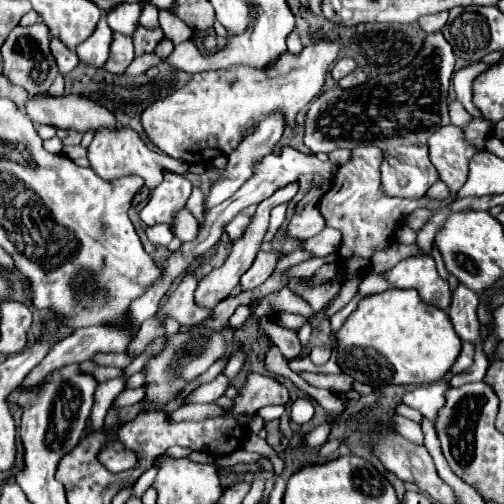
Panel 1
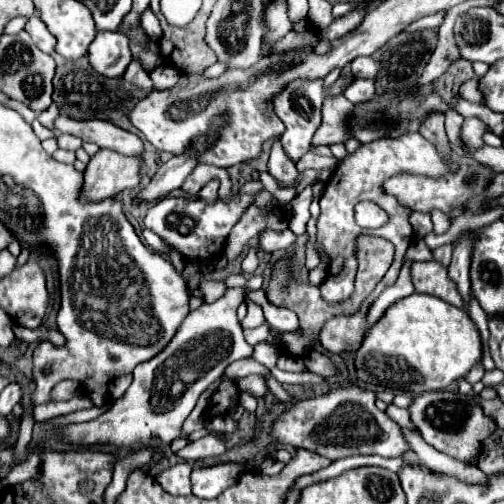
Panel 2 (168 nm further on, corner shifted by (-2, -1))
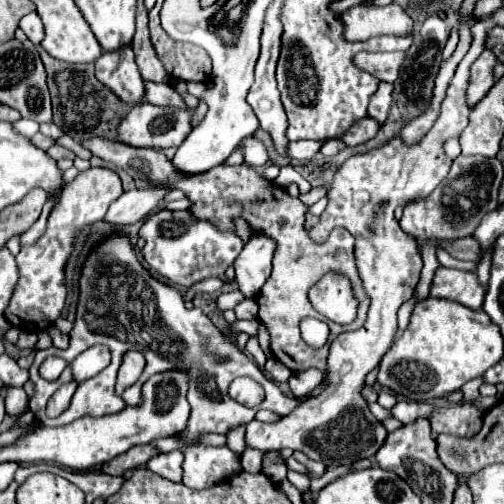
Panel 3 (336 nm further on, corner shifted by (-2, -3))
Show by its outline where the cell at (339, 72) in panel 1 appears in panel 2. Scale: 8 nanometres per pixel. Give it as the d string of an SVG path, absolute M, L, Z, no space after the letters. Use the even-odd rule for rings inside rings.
M355 57L355 61L351 61L351 73L355 77L375 79L377 71L379 71L379 63L375 63L373 57Z

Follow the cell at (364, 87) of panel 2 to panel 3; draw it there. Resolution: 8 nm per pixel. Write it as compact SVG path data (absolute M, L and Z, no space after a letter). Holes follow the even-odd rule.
M379 83L377 89L379 91L375 91L373 97L371 97L371 101L369 101L367 113L369 113L369 117L377 119L383 125L385 123L385 117L387 117L387 111L389 111L389 105L393 103L393 99L391 99L393 85L391 83Z

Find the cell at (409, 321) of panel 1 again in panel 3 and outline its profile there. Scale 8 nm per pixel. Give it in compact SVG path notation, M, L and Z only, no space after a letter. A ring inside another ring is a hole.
M427 297L415 305L409 327L397 337L379 363L377 383L411 401L437 399L461 389L469 379L483 375L503 357L499 327L489 315L449 299Z

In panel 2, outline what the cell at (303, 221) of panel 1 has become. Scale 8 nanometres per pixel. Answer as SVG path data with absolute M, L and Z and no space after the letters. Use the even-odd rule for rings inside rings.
M265 229L259 233L259 249L265 253L275 253L275 251L283 251L289 245L295 243L295 235L289 231L273 231L273 229Z

